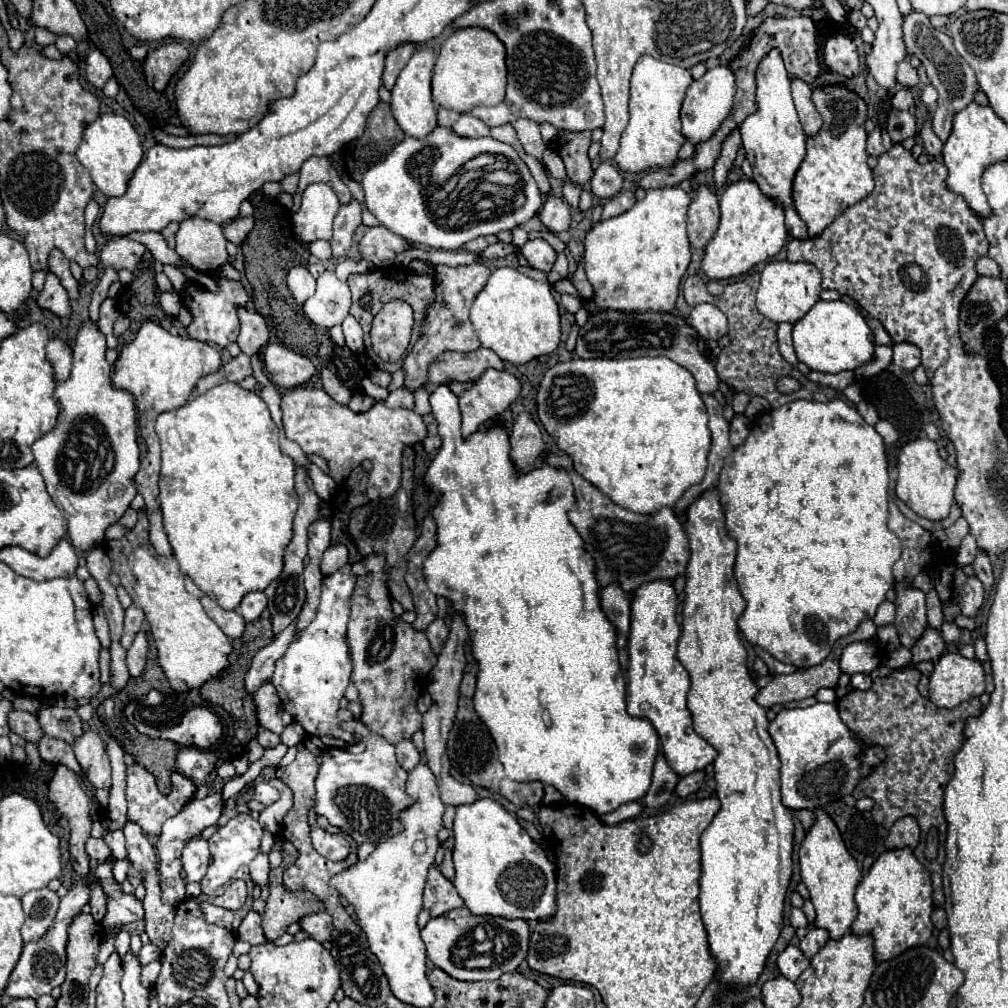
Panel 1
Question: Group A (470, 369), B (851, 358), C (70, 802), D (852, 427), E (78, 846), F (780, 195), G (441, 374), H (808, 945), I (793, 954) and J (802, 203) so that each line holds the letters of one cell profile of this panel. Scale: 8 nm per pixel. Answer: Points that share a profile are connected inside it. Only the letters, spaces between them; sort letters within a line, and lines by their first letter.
A G
B
C E
D
F
H
I
J

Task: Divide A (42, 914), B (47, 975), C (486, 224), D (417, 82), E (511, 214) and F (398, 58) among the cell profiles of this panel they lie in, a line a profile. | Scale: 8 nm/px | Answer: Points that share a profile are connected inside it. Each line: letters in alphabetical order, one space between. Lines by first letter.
A
B
C E
D
F

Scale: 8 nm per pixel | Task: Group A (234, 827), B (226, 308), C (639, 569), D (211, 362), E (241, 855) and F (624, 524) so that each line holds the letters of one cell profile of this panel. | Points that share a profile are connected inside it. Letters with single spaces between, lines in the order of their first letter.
A E
B
C F
D

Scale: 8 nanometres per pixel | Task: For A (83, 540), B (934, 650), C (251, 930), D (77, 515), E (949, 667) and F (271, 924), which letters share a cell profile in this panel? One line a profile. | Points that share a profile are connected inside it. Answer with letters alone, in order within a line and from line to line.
A D
B
C
E
F

